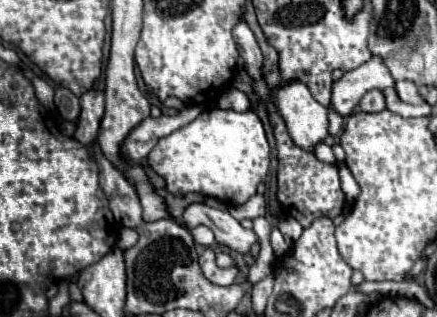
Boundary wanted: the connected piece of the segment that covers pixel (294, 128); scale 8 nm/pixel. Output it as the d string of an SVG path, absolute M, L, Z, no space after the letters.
M304 83L278 87L276 107L286 123L290 139L300 149L314 153L314 147L328 135L328 109L310 95Z

